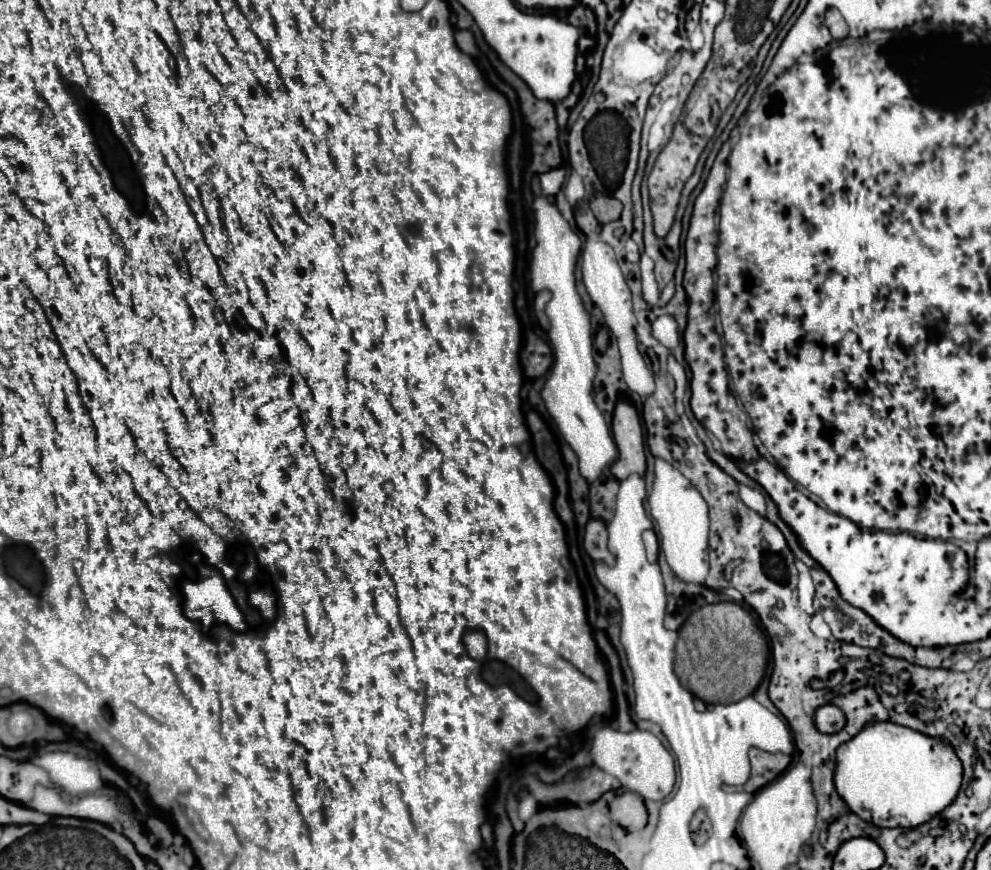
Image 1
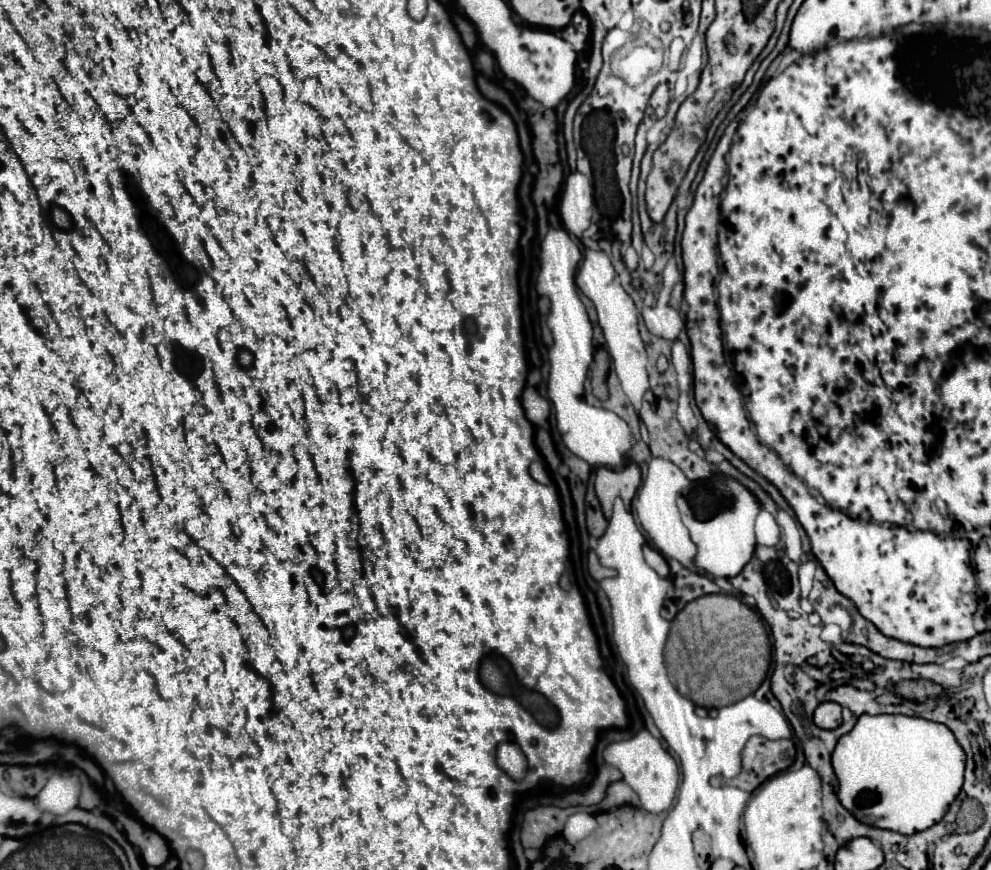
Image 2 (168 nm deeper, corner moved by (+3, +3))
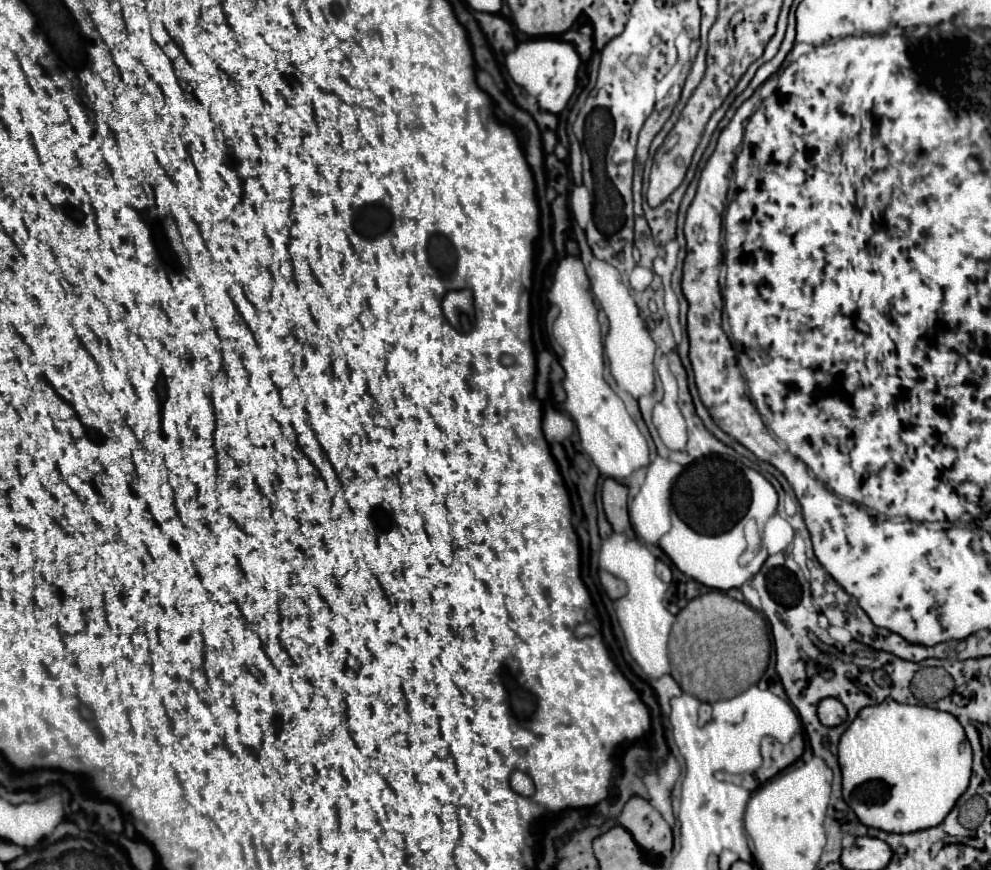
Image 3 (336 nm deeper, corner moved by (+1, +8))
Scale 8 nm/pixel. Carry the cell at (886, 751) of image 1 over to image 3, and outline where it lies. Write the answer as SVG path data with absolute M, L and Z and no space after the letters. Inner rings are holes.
M886 699L880 705L864 707L844 731L838 745L838 761L842 769L842 797L862 825L886 833L914 833L940 825L956 805L958 797L968 789L972 747L964 727L954 715L924 705L904 705Z

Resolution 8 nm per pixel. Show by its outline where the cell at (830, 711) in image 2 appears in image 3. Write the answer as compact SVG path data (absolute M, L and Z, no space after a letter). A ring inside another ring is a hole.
M826 697L818 705L818 717L820 717L820 723L822 725L836 727L836 725L840 725L846 719L846 707L838 699Z

